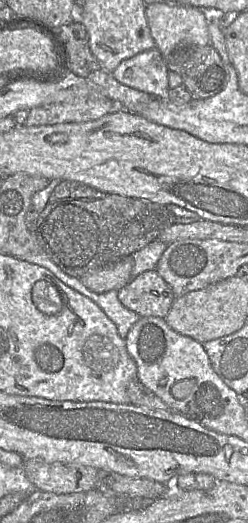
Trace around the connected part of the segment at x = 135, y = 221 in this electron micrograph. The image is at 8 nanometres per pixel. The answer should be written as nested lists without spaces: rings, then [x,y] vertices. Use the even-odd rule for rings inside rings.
[[[61,180],[53,190],[44,210],[29,230],[38,241],[42,251],[67,275],[81,278],[105,268],[127,256],[133,255],[155,239],[167,227],[175,224],[176,216],[165,204],[143,198],[132,198],[97,190],[89,185]]]

